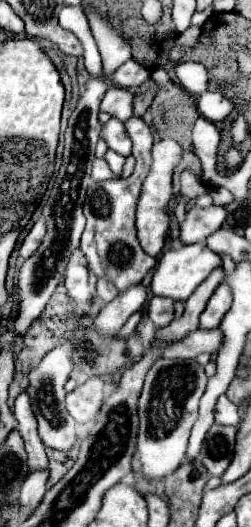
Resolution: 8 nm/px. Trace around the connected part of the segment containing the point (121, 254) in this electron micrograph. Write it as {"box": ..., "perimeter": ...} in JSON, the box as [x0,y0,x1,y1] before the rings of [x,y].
{"box":[81,117,155,291],"perimeter":[[[129,117],[125,123],[125,131],[131,137],[132,156],[135,158],[135,171],[129,179],[111,179],[103,183],[93,183],[87,191],[85,199],[85,217],[87,227],[81,237],[81,251],[87,257],[89,271],[97,277],[105,277],[111,281],[119,291],[125,291],[133,285],[139,285],[143,277],[155,267],[155,257],[147,255],[139,241],[137,241],[137,229],[135,229],[135,209],[137,199],[141,193],[141,185],[149,173],[151,167],[151,147],[153,147],[153,135],[147,123],[141,117]]]}

